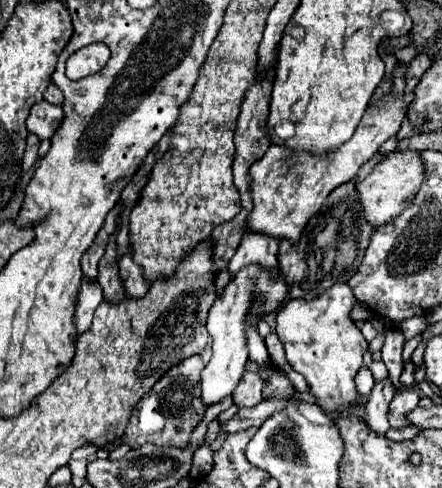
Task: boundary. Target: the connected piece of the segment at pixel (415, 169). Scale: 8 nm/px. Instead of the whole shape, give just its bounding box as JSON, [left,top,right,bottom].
[358,150,424,228]

